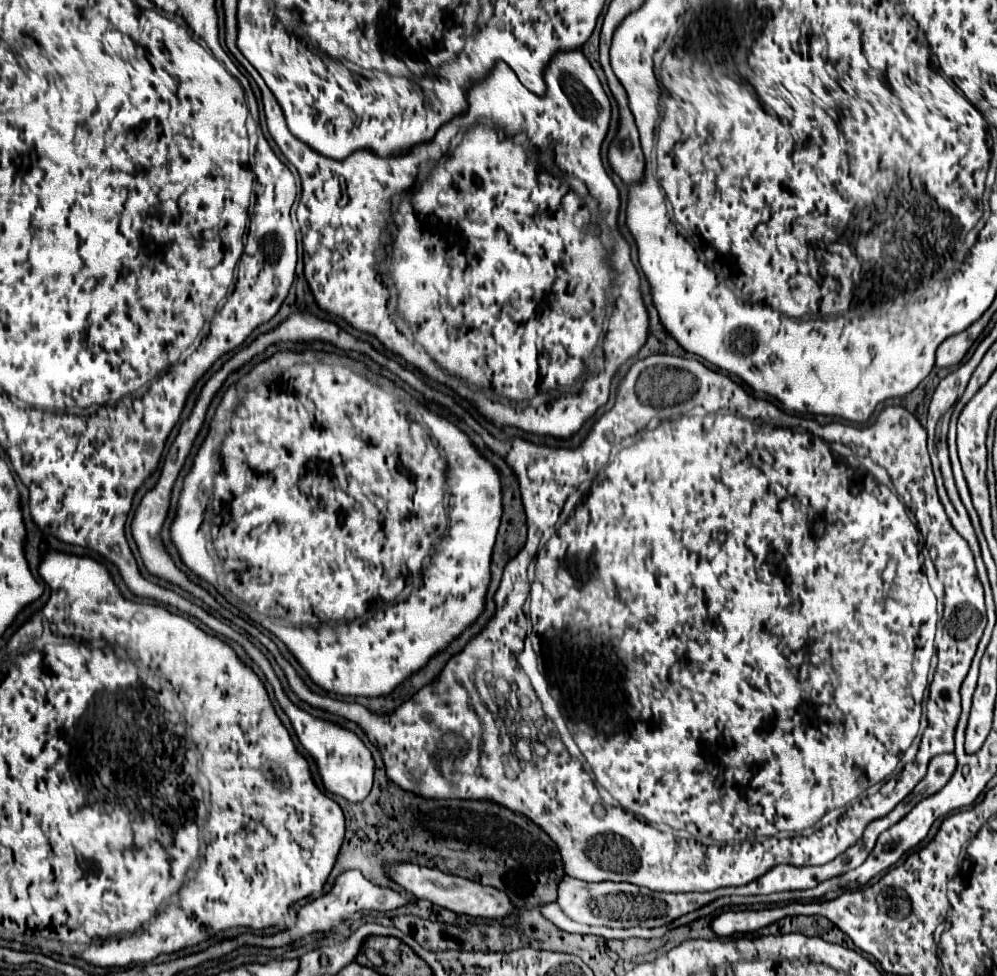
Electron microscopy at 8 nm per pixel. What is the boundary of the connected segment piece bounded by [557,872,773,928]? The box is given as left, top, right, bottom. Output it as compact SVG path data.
M763 874L763 878L747 884L747 886L737 886L737 888L719 888L713 892L691 892L691 894L669 894L669 892L655 892L655 890L647 890L647 888L639 888L635 884L627 884L627 882L583 882L577 878L563 878L559 882L559 906L563 908L563 912L581 924L589 924L589 926L607 926L607 928L633 928L633 926L641 926L641 928L657 928L657 926L665 926L673 920L677 920L679 916L699 910L705 904L713 902L715 898L721 896L731 896L731 894L741 894L741 896L751 896L751 894L773 894L771 890L771 874Z

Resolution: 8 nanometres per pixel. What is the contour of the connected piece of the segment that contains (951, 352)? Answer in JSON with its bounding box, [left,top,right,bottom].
[935,320,981,368]

